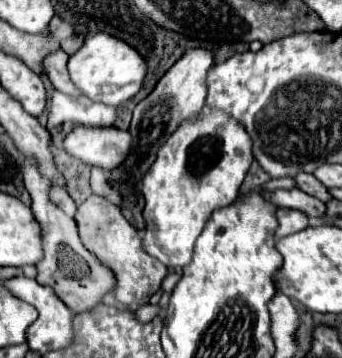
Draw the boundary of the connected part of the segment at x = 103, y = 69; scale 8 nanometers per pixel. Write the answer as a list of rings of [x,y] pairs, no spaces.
[[[95,33],[83,41],[81,49],[73,57],[69,57],[69,75],[71,81],[91,101],[101,101],[117,107],[141,89],[141,83],[147,75],[147,61],[137,49],[127,45],[125,41],[109,33]]]

